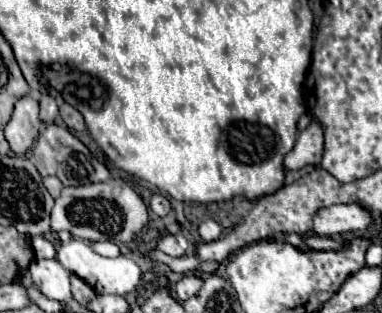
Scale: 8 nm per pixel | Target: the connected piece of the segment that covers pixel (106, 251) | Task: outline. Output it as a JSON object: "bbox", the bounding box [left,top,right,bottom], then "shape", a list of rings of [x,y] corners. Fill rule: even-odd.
{"bbox":[91,241,119,257],"shape":[[[95,241],[95,243],[91,243],[91,249],[103,257],[117,257],[119,255],[119,247],[111,241]]]}

